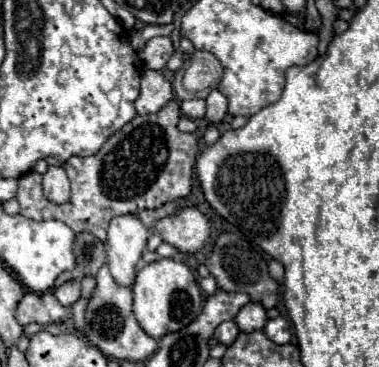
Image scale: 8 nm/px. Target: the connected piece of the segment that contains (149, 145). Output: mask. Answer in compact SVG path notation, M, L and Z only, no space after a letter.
M171 100L155 114L143 114L133 118L129 124L117 130L97 154L87 158L69 158L65 168L71 180L71 198L65 204L49 202L43 196L41 188L43 176L37 172L27 172L19 178L17 190L21 214L33 220L61 220L73 232L87 230L103 240L109 228L109 220L113 216L135 214L141 210L159 208L173 200L187 198L193 184L199 138L197 134L181 132L177 128L179 118L179 102Z

